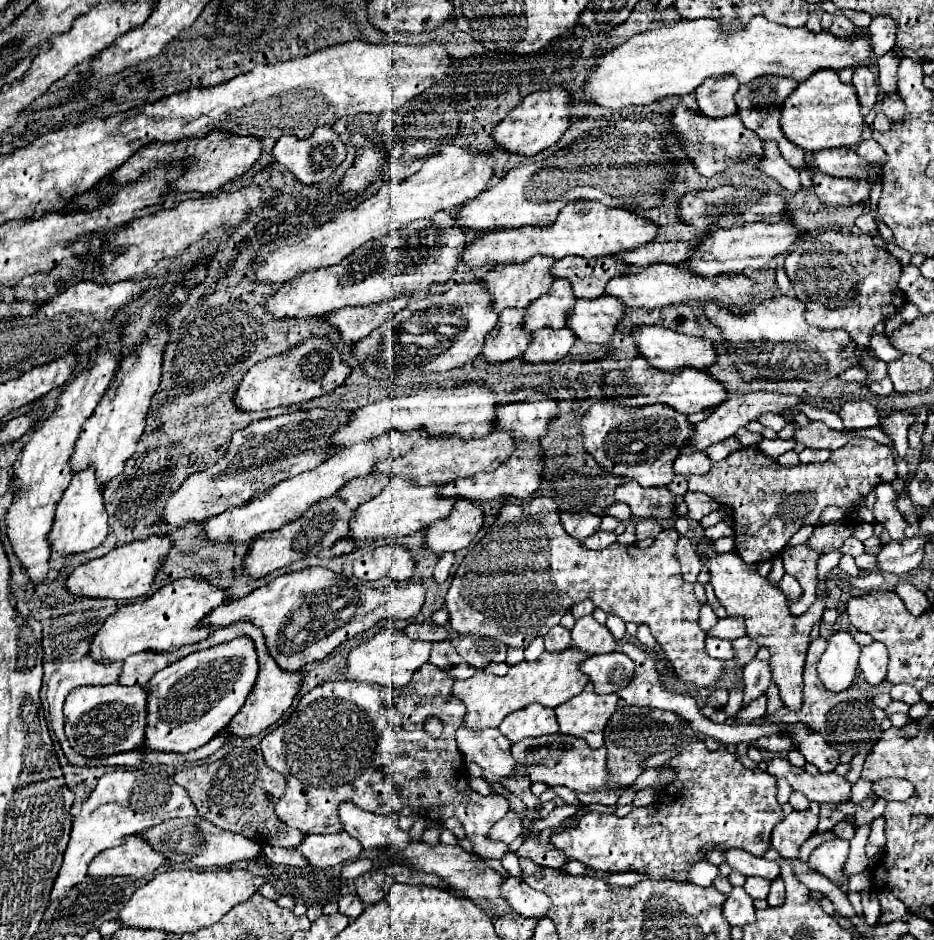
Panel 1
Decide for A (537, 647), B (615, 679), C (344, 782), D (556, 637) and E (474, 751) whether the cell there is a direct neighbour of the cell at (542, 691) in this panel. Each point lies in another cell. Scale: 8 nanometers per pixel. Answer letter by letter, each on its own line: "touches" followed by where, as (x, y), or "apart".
A: touches (537, 659)
B: touches (581, 671)
C: touches (459, 700)
D: touches (558, 652)
E: touches (480, 730)

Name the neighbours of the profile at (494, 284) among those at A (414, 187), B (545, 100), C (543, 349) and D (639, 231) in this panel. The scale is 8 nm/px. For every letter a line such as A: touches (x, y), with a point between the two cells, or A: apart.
A: apart
B: apart
C: apart
D: touches (527, 260)

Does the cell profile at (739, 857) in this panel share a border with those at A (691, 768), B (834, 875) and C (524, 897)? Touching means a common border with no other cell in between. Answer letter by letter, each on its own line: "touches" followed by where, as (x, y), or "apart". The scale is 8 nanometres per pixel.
A: touches (745, 851)
B: apart
C: apart

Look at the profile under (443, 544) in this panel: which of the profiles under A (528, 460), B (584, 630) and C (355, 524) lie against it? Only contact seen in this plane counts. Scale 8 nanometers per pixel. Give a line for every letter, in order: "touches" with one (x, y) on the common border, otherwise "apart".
A: touches (468, 500)
B: apart
C: touches (443, 518)

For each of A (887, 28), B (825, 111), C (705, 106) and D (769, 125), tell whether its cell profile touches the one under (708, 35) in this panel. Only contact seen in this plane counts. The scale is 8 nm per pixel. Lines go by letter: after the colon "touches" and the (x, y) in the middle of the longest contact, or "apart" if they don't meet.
A: touches (870, 44)
B: touches (819, 70)
C: touches (718, 79)
D: touches (771, 74)

